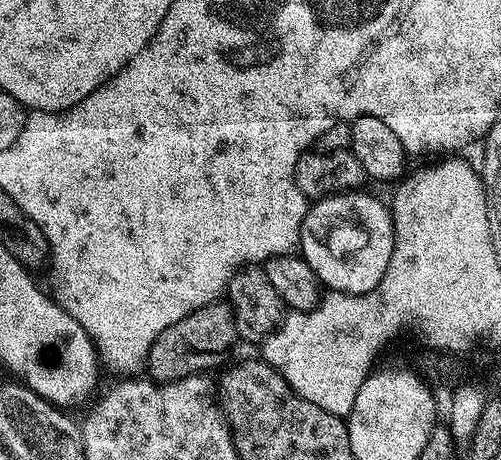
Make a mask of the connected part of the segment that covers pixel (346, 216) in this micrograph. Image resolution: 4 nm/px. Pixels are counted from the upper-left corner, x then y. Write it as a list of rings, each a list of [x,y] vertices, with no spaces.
[[[369,192],[332,194],[313,201],[300,226],[299,253],[329,291],[365,294],[382,280],[394,252],[394,228],[389,207]]]

